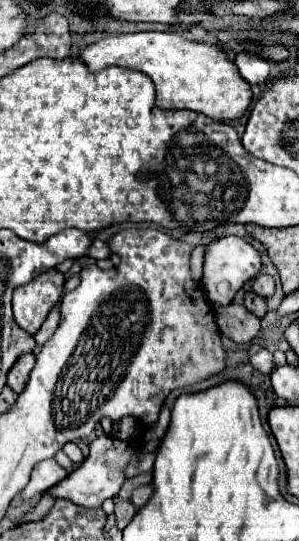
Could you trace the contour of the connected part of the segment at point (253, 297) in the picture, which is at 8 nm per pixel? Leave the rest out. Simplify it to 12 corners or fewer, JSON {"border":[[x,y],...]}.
{"border":[[245,293],[245,307],[263,317],[265,299],[257,293]]}

